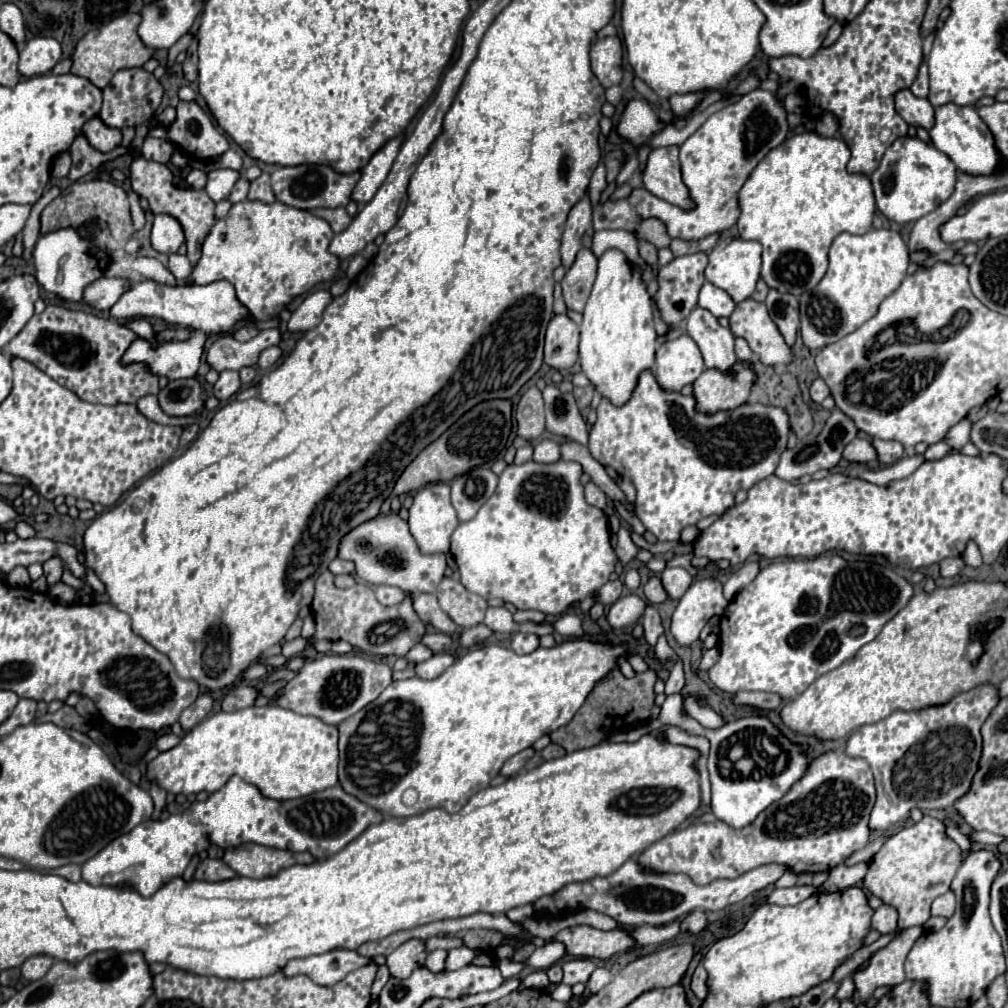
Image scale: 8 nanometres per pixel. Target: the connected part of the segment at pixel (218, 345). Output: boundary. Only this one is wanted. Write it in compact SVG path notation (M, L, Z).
M277 327L263 329L257 337L245 343L239 343L231 335L221 335L207 351L207 365L219 373L225 369L239 371L241 367L257 365L257 357L261 355L261 351L279 343L281 331Z

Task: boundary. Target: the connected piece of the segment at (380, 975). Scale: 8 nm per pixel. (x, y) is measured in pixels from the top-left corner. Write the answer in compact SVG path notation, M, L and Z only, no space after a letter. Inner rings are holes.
M381 965L379 971L377 971L377 977L375 977L375 983L373 983L373 987L371 987L371 1003L377 1001L377 997L379 997L379 993L381 993L383 985L389 981L389 977L391 977L391 975L389 975L387 965Z

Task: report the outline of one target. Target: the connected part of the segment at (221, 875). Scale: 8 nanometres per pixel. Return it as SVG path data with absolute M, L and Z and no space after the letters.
M205 859L197 865L195 871L197 881L217 883L217 881L229 881L233 877L237 877L237 873L233 873L233 869L229 869L229 865L225 865L221 859Z

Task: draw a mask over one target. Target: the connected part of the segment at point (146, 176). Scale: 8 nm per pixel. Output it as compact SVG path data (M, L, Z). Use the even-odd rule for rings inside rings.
M143 157L135 159L129 167L131 171L131 187L137 195L145 197L149 201L149 207L153 213L167 213L175 217L183 231L185 231L185 245L187 245L187 257L191 263L195 263L201 257L201 243L205 235L209 233L213 221L215 221L215 203L205 193L205 189L183 189L173 183L171 171L155 161L147 161Z

